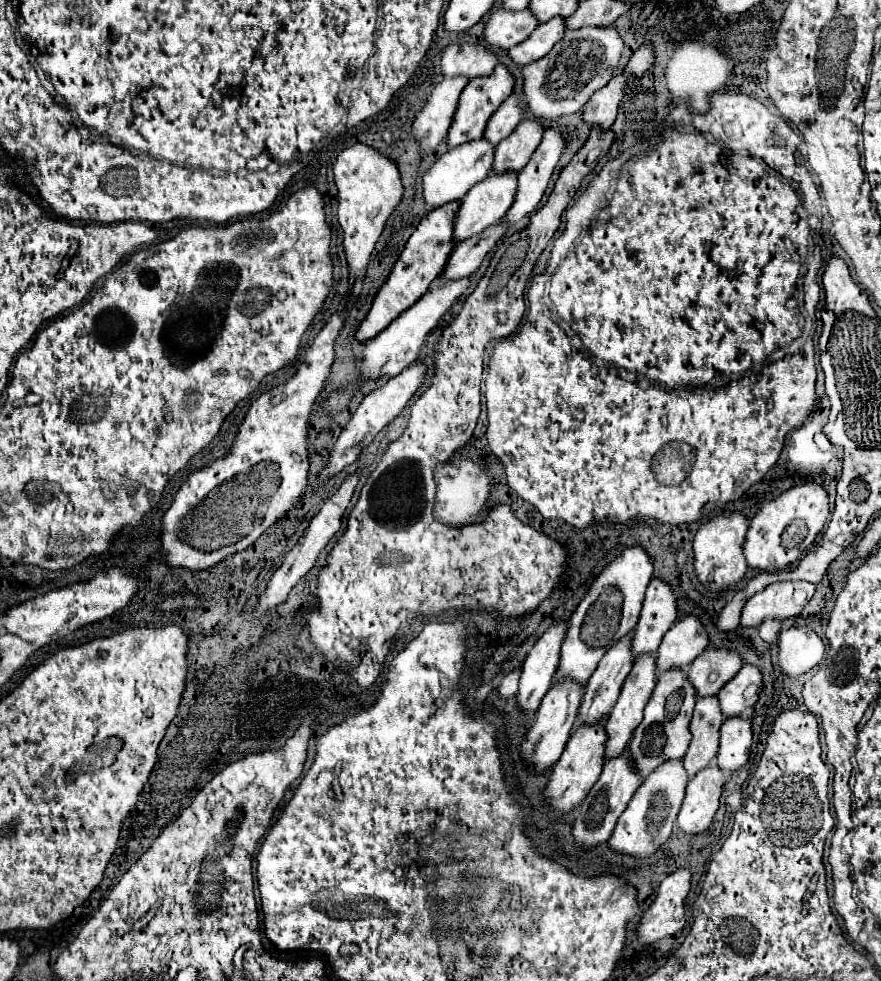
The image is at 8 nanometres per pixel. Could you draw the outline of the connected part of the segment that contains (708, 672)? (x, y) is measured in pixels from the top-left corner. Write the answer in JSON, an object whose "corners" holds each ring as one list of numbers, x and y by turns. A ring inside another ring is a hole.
{"corners":[[704,650,686,670,686,678,696,688,696,698,716,696,720,688,742,668,742,658,728,650]]}

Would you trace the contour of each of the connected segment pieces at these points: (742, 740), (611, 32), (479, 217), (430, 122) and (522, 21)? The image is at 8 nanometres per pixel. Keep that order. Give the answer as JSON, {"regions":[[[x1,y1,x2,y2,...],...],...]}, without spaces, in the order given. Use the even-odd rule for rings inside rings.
{"regions":[[[728,718,720,728,720,750,716,754,718,768,724,774,740,770,750,756,752,728,750,718]],[[608,26,608,28,580,28,580,30,566,32,564,38,556,42,556,46,552,48,550,54,546,54,544,58,540,58,540,60,522,68,522,78,524,78,522,94,524,94,526,110,530,110,530,114,538,120,556,120,560,116,580,112,584,108,584,104,588,102,588,98,598,88,608,84,608,80,612,78,612,70,620,60,620,54,622,54,622,40,620,40,618,32,614,30,614,26]],[[508,172,502,176,490,174,488,178,484,178,482,182,478,182,468,194,466,198,462,198,458,210,456,210,456,218,454,218,454,242,462,242,468,240,480,232,484,232,488,226,496,224,506,210,512,206,514,202,514,194,516,194,516,174]],[[444,78,430,94,430,100,416,114,412,122,412,138,418,140,420,152,432,152,444,138,452,124,452,116,458,104,462,88,468,84,468,78]],[[498,10,490,14,490,20,484,28,484,42,492,48,510,50,512,46,524,42,532,30,536,28,536,18,524,10,524,12,508,12]]]}

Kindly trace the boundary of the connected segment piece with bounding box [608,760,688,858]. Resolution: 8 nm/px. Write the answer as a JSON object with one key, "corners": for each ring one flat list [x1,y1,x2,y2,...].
{"corners":[[668,760,662,766,658,766,636,790,632,800,628,802,628,808,622,812,608,846,618,854,628,854,636,858,652,856,672,834,674,822,678,816,678,810,684,800,684,790,688,784,686,770,680,760]]}

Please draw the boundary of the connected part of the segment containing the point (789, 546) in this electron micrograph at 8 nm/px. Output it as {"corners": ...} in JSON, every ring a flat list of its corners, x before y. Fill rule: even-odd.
{"corners":[[806,482,802,486,790,488,776,500,762,506,762,510,752,518,742,546,746,564,760,572,786,570,810,550,818,532,824,528,828,514,828,494,820,484]]}

